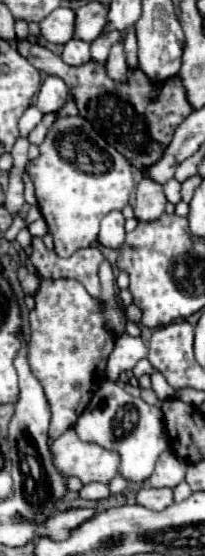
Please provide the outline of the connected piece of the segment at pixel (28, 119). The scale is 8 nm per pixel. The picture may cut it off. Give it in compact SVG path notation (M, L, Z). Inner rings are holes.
M30 105L30 107L26 109L26 113L22 115L22 119L20 119L20 135L22 135L22 137L28 137L28 133L30 133L40 121L42 121L42 113L40 113L34 105Z

